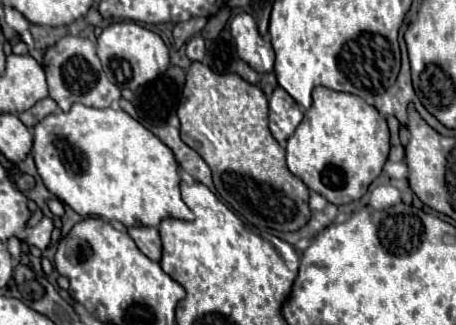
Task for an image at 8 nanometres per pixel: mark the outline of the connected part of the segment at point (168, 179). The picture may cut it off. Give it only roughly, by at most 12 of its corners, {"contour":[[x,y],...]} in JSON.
{"contour":[[124,110],[34,126],[46,188],[80,216],[194,220],[174,152]]}

